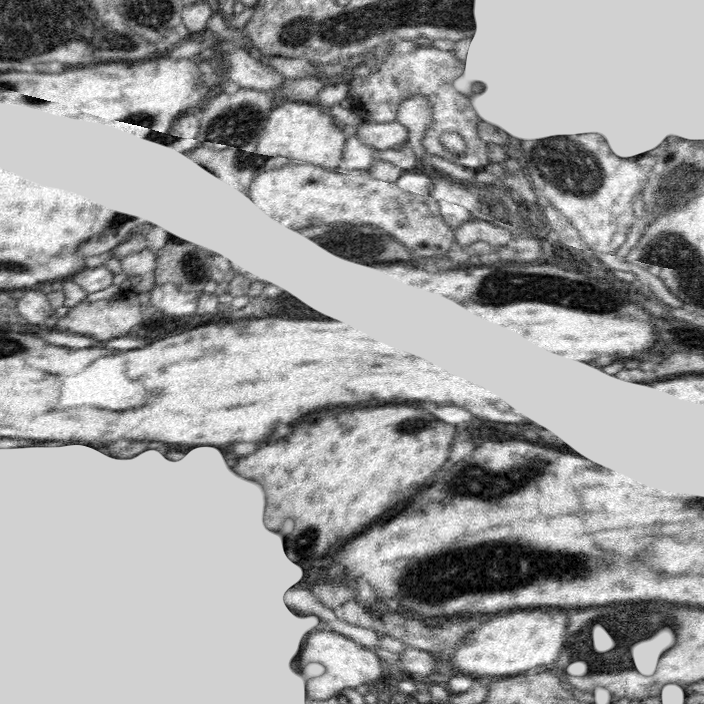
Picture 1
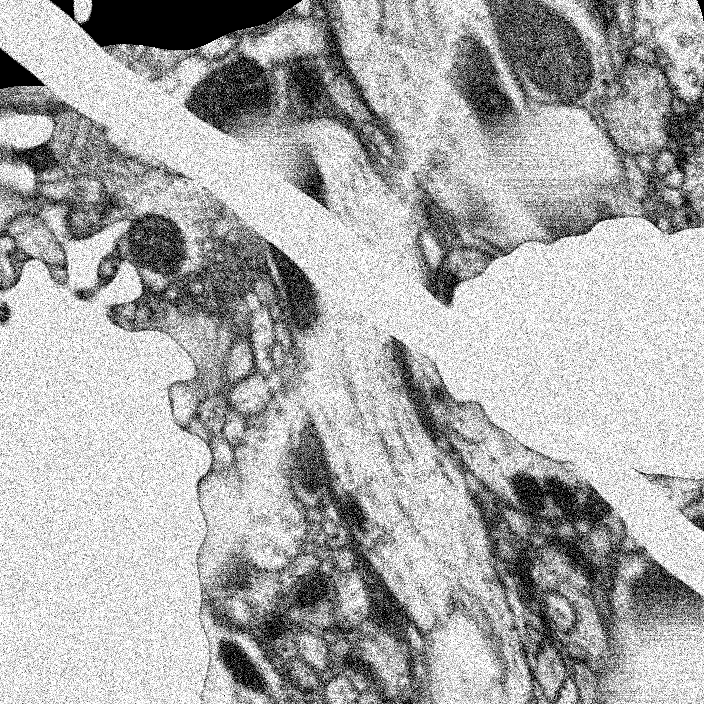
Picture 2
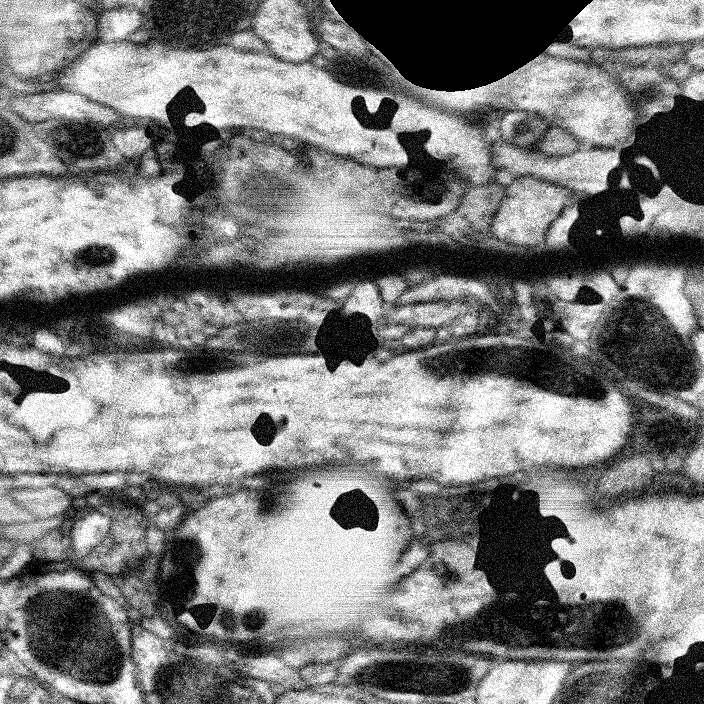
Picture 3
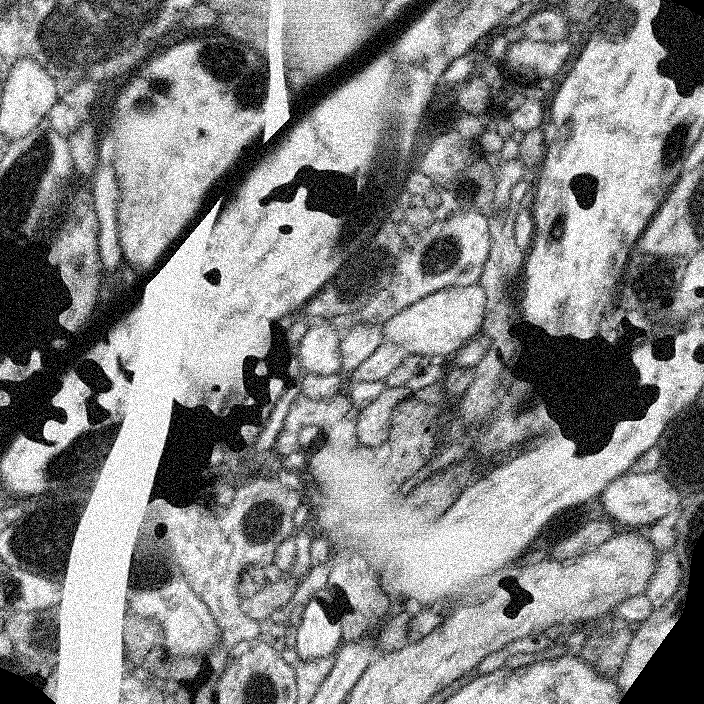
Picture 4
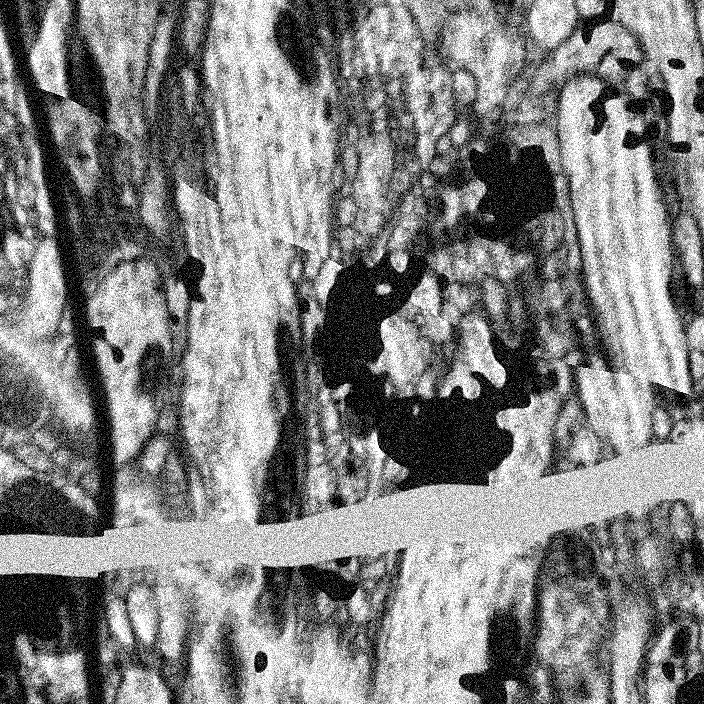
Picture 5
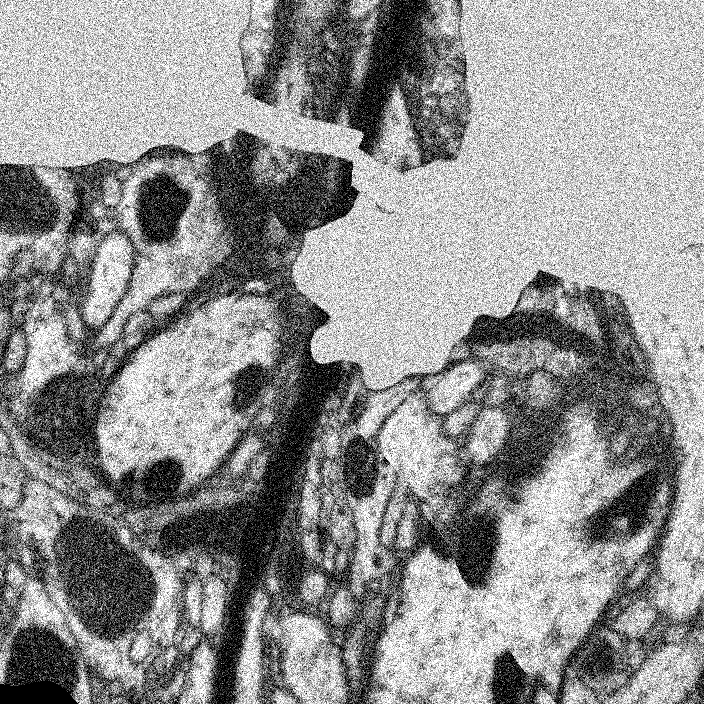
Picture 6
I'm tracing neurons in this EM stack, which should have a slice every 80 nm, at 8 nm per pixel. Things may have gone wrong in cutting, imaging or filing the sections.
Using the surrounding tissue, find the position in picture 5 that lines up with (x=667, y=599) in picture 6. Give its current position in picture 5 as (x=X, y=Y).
(x=613, y=423)

